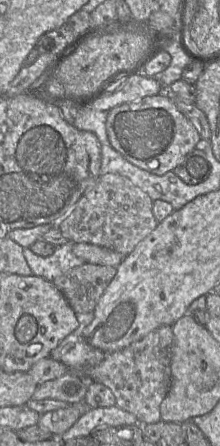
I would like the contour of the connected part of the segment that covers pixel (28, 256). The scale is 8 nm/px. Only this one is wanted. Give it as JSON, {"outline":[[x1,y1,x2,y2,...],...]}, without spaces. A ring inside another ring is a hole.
{"outline":[[66,242,56,246,54,253,48,257,34,254,30,248,23,248,23,256,32,271,32,275,41,277,49,282,63,275,72,268,81,266,85,261,74,255,74,242]]}

